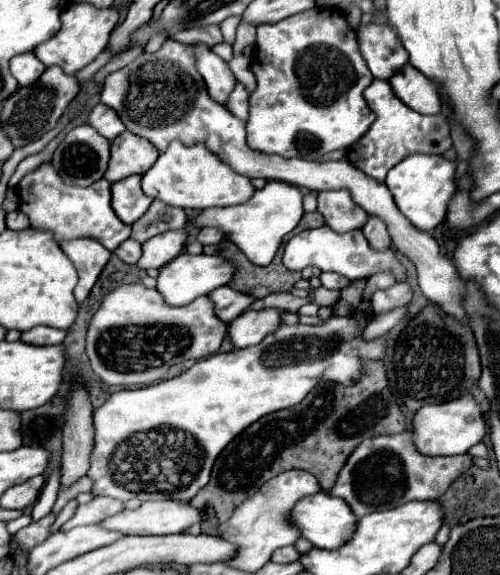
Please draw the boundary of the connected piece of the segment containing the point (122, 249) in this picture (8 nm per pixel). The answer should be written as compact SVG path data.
M126 239L114 253L116 253L124 263L134 265L134 263L142 257L142 245L140 245L138 241L134 241L134 239Z

